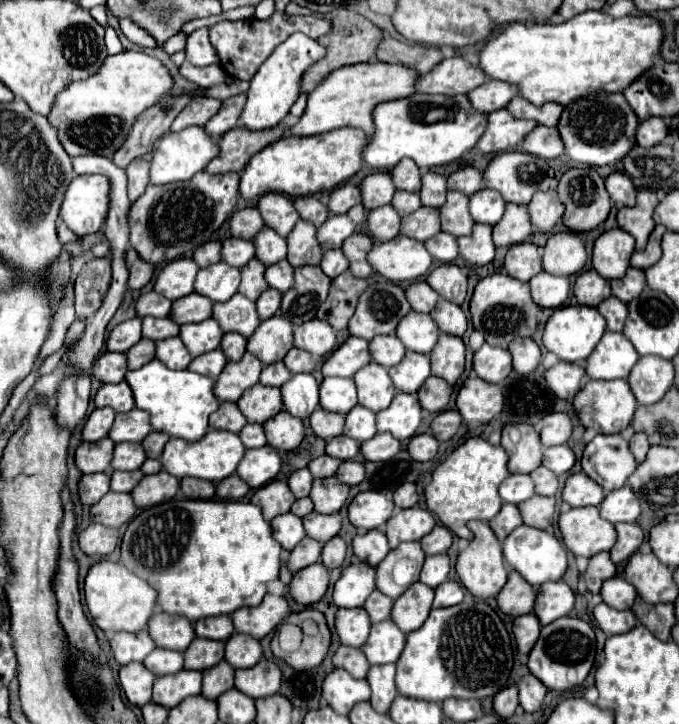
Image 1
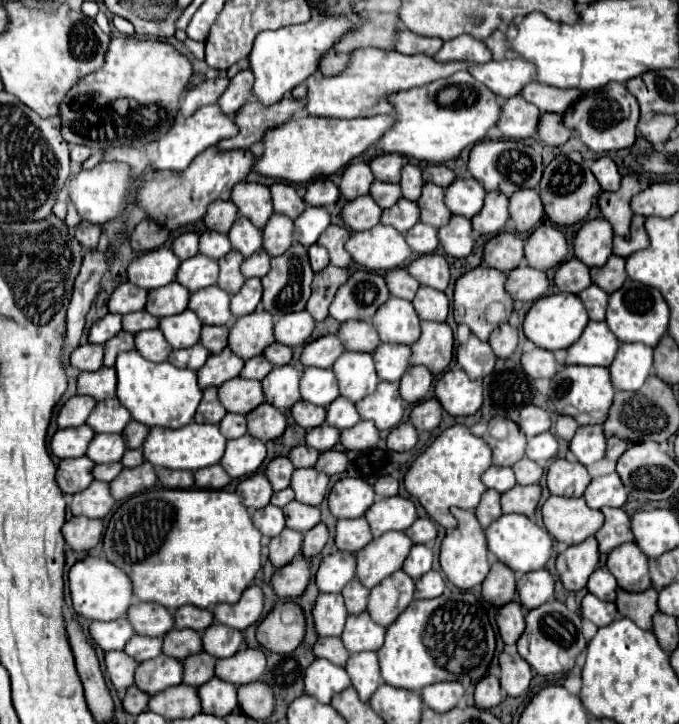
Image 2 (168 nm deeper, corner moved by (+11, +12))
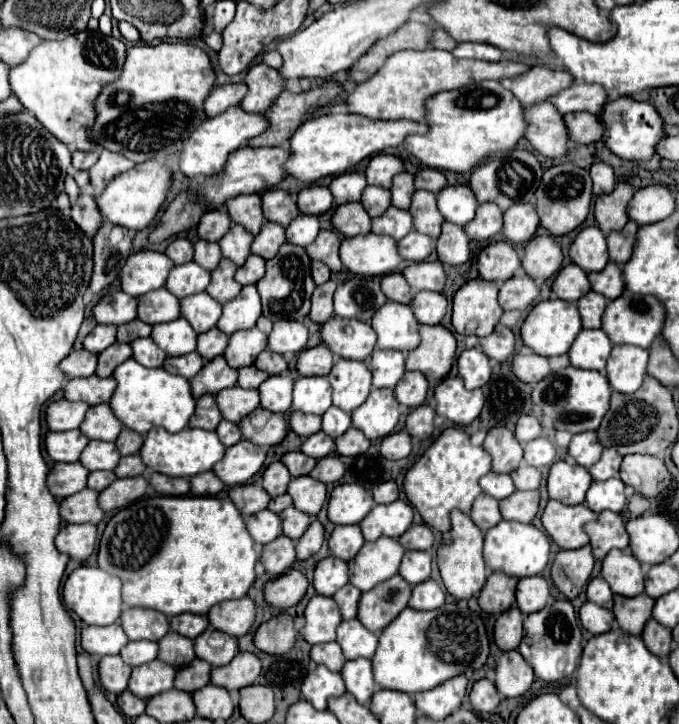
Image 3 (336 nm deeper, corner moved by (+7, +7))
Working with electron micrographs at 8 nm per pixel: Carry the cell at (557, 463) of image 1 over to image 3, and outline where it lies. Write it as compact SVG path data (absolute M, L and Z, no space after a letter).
M538 437L536 441L528 441L528 445L524 445L524 461L532 467L552 465L554 455L556 455L554 445L544 437Z

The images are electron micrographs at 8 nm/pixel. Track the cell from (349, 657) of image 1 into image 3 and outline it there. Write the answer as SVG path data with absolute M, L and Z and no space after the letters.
M322 643L314 645L310 651L310 659L318 665L326 665L330 671L340 671L342 665L346 663L342 649L338 643Z

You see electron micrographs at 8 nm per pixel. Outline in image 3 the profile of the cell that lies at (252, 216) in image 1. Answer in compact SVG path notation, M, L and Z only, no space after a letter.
M206 211L198 223L198 237L204 241L220 241L230 229L230 217L220 211Z

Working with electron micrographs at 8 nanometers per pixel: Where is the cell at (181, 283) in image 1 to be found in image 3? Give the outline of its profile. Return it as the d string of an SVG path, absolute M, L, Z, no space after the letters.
M138 251L128 257L124 269L120 269L122 291L140 297L148 291L164 287L164 281L174 263L158 251Z

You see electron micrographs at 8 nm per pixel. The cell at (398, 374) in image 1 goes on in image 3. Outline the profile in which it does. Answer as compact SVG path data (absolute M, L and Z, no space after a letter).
M374 349L368 363L368 369L372 373L372 387L394 387L400 377L404 375L404 361L406 355L400 351L382 351Z

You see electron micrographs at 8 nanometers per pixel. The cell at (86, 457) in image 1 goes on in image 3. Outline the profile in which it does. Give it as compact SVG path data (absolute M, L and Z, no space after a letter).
M76 429L76 431L48 433L44 439L44 445L46 445L46 453L54 461L74 463L74 461L78 461L82 449L88 445L88 439Z

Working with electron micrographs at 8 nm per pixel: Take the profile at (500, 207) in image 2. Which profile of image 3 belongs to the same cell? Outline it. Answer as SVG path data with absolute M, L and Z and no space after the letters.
M482 203L476 209L476 217L464 225L464 231L474 241L486 241L502 231L502 211L494 203Z

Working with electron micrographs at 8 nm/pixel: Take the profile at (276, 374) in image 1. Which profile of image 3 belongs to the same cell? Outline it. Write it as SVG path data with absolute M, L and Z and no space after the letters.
M254 365L238 369L238 385L244 389L258 389L258 385L268 377L268 373L256 369Z

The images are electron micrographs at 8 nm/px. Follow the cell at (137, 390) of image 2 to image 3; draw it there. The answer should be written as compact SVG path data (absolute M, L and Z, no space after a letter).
M128 359L122 365L118 365L112 377L116 379L116 391L108 405L124 427L140 435L146 435L154 427L164 427L166 431L176 433L188 425L188 419L192 417L196 407L196 401L190 393L188 379L180 375L170 375L162 367L158 369L142 367L134 359Z

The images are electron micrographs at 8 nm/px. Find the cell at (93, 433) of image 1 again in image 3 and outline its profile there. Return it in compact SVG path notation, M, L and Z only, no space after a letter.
M66 399L52 401L46 407L48 429L50 431L78 429L86 411L88 411L88 405L84 405L84 403L72 403L72 401L66 401Z

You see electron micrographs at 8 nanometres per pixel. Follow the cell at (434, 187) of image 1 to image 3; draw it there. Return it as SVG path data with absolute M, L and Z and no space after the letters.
M402 171L394 177L394 183L392 183L392 205L398 207L398 209L408 209L410 207L410 197L414 193L414 175Z

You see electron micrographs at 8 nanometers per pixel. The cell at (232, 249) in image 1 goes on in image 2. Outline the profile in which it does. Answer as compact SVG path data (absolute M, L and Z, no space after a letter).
M206 230L206 232L200 236L200 254L212 256L214 260L220 260L222 256L226 256L230 248L232 248L232 244L230 244L228 236L222 234L222 232Z

